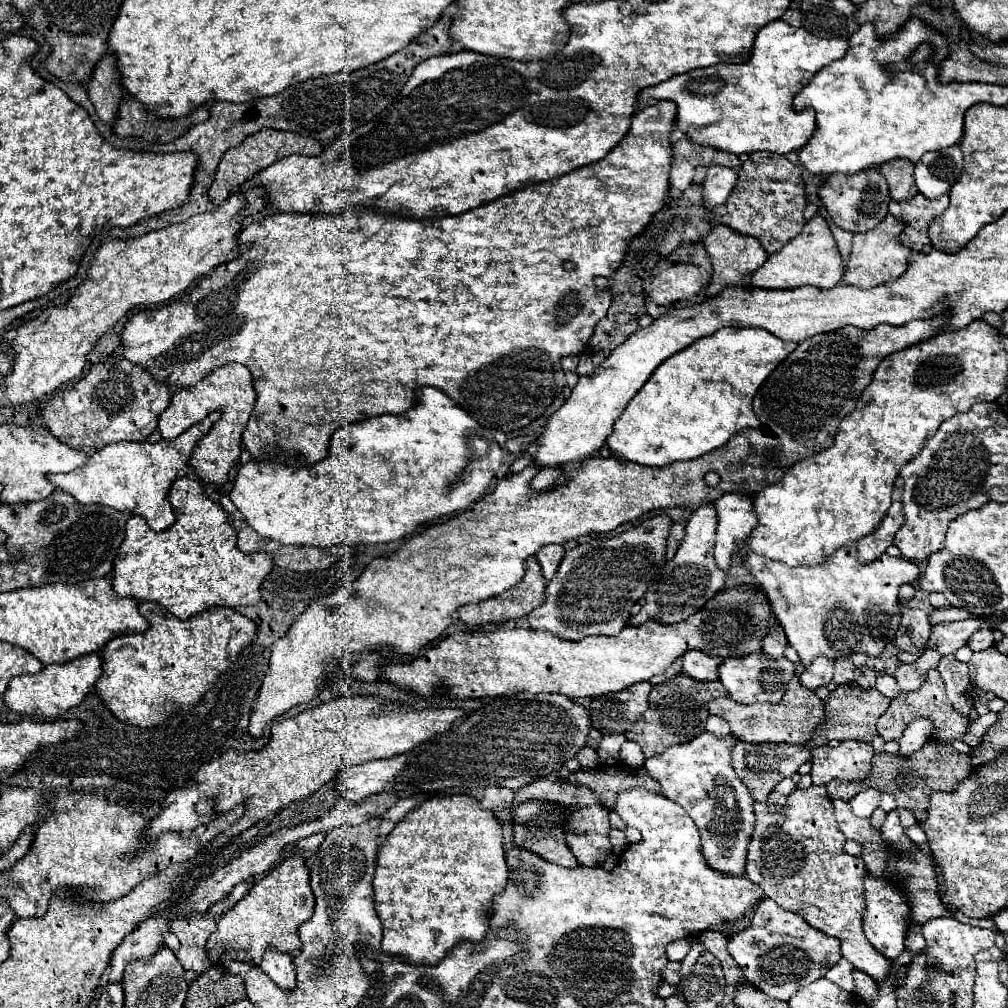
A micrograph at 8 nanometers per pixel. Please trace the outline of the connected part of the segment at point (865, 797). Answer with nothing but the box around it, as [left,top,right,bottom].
[852,789,880,819]

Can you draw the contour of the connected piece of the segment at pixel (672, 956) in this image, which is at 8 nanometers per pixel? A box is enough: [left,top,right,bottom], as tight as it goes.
[666,939,692,961]

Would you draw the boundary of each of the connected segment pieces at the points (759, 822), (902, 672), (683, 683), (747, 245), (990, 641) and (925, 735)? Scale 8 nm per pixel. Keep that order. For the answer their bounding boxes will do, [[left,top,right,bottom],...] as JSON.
[[746,787,892,979],[894,649,940,691],[626,675,726,757],[704,225,768,297],[968,627,994,651],[900,719,932,755]]

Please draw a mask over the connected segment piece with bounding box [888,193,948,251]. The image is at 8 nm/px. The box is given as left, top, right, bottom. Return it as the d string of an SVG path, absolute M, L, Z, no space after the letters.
M920 193L910 201L890 201L888 205L890 213L906 225L902 233L902 245L910 247L912 251L920 251L922 247L930 245L930 239L926 233L928 223L946 207L948 207L948 193L932 201Z

